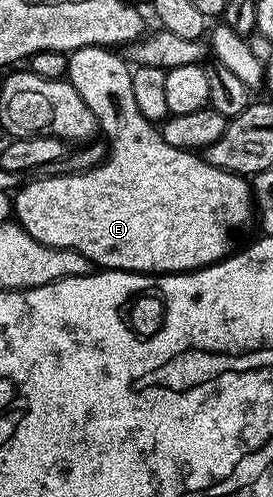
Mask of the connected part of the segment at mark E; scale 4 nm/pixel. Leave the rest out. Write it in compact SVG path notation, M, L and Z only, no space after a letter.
M93 45L92 47L78 49L75 53L69 54L68 57L68 80L70 84L76 87L80 99L84 99L84 103L88 103L88 111L92 111L92 115L96 115L99 130L103 134L106 132L104 134L105 140L108 142L106 160L86 173L65 173L55 177L35 176L33 180L38 184L38 213L42 213L42 217L38 217L38 213L22 213L17 217L17 220L28 231L28 235L32 235L32 239L57 249L71 249L77 253L82 253L91 263L103 270L124 269L132 273L161 275L163 273L189 273L192 269L203 269L205 265L214 265L222 258L230 256L235 248L234 236L249 221L252 221L251 182L243 174L229 173L220 167L212 167L206 161L205 156L199 155L197 152L185 153L183 149L168 147L168 143L164 143L162 138L161 128L155 122L144 119L144 115L140 115L140 107L136 107L136 99L132 92L132 79L130 78L132 69L127 58L122 55L117 57L114 53L117 52L113 48Z

